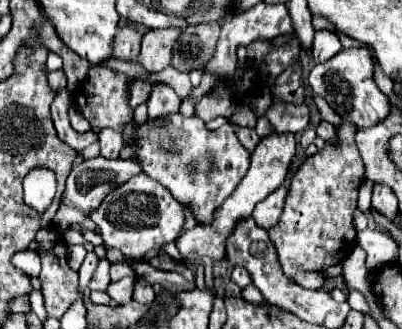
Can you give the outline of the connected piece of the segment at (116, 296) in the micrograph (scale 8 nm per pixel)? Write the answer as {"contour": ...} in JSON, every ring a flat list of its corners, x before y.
{"contour":[[124,277,120,281,114,281,106,287,106,293,110,295,112,301,118,305,126,305,132,301,132,289,134,289,134,277]]}

